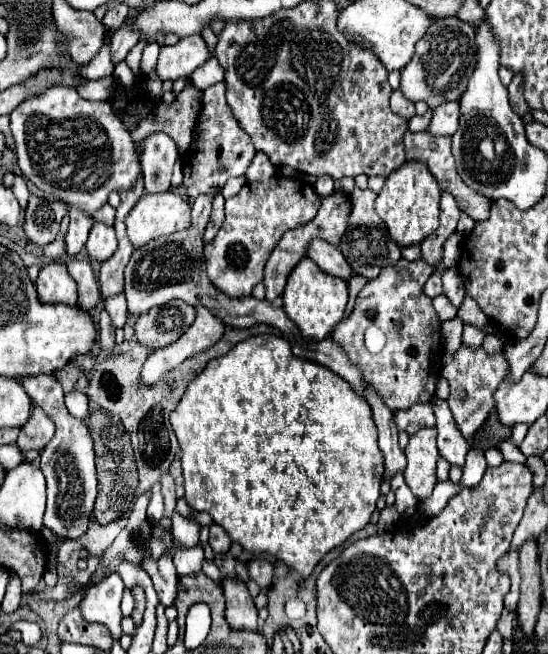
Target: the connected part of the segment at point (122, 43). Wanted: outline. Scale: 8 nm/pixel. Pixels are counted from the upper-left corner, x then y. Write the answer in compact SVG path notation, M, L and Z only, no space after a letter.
M113 33L111 41L109 41L109 49L111 49L111 61L113 65L121 63L127 55L127 51L137 43L137 37L133 37L133 33Z

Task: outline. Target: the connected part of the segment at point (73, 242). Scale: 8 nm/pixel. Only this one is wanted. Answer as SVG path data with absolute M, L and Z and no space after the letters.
M69 207L69 211L71 211L71 221L65 233L65 251L67 251L67 257L75 257L85 247L89 229L93 225L93 217L85 217L79 209L73 209L73 207Z

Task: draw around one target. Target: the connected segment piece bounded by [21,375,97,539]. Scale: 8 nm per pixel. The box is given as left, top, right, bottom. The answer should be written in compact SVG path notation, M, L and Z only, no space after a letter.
M53 375L25 377L21 379L21 385L31 397L33 405L39 405L45 411L45 415L55 423L53 439L41 451L41 471L47 479L47 511L43 523L63 539L77 539L87 531L93 503L97 497L95 453L89 429L83 425L83 421L69 415L63 401L63 389Z

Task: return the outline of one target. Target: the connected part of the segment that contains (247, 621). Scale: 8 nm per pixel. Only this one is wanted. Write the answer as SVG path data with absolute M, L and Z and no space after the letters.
M229 579L221 581L227 597L227 623L233 629L247 629L247 631L257 631L257 607L253 603L253 597L249 595L245 583L233 583Z

